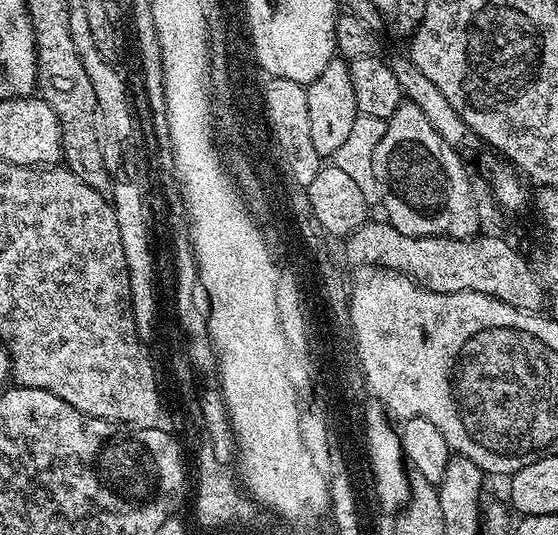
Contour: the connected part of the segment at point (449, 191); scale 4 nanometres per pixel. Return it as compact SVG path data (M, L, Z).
M403 102L394 110L373 152L373 178L375 191L380 191L380 204L401 237L449 236L467 240L481 231L472 180L460 156L430 126L418 105Z

